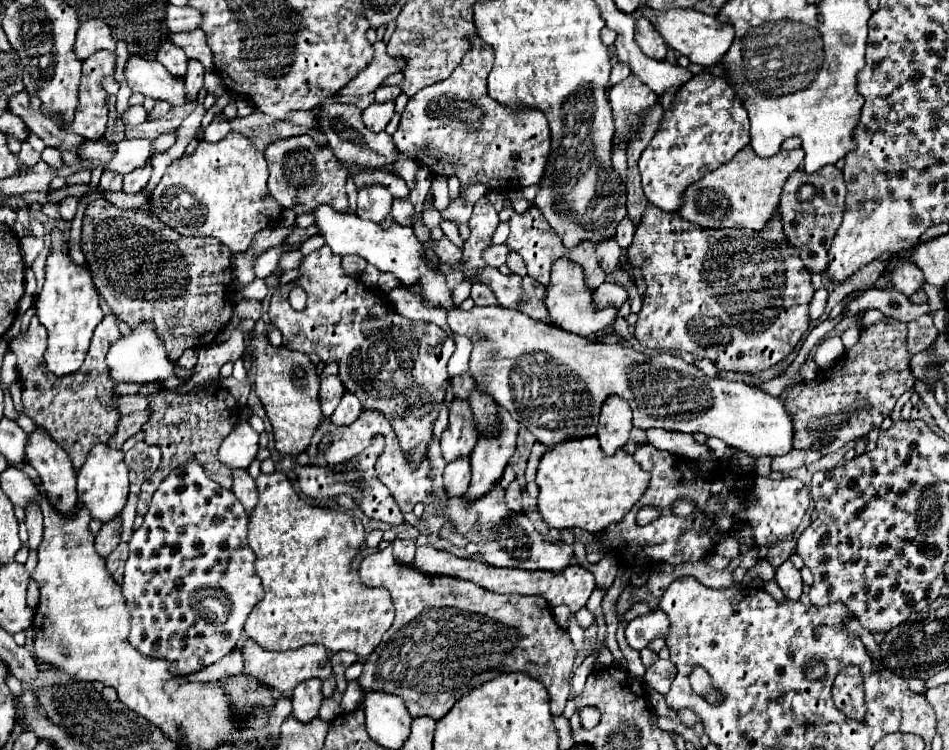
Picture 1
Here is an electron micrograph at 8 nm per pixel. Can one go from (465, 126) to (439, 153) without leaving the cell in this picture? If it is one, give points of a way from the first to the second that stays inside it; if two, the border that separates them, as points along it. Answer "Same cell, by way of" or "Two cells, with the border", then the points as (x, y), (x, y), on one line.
Same cell, by way of (446, 149)

